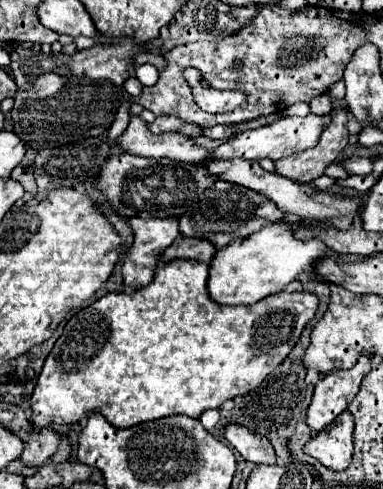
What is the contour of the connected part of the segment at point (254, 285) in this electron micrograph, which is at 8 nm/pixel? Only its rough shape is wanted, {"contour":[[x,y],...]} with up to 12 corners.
{"contour":[[291,219],[233,239],[211,261],[219,305],[251,305],[313,267],[327,247]]}

